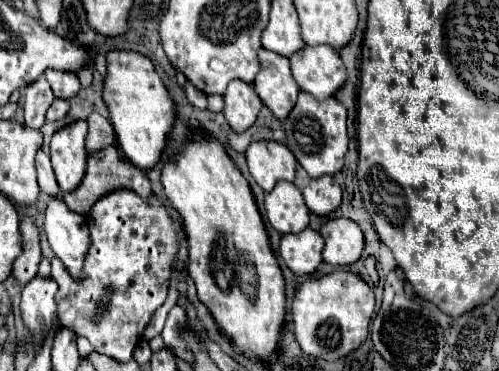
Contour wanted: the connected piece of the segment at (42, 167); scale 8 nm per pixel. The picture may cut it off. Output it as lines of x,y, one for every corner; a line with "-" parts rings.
39,150
35,162
37,162
37,178
39,178
41,190
43,190
47,196
61,194
61,192
59,192
59,186
57,186
57,182
55,182
55,174
53,174
49,156
47,156
43,150

